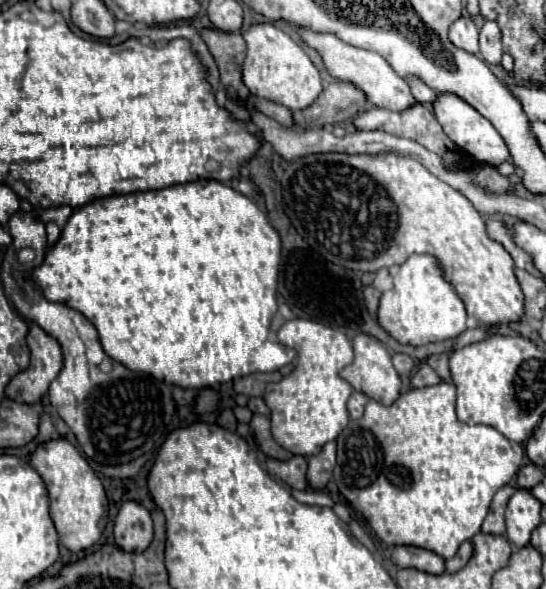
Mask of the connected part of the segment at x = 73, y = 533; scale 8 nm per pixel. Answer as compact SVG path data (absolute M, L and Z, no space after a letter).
M56 438L36 448L30 464L46 482L50 494L50 516L54 516L54 526L58 530L60 542L70 552L82 552L92 548L102 536L108 518L104 486L86 462L86 458L66 438Z

